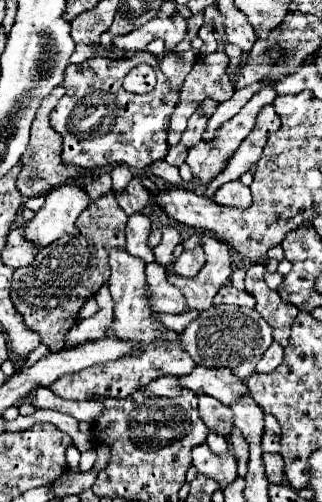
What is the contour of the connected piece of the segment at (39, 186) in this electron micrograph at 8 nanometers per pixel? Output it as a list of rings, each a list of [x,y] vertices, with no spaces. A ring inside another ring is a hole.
[[[56,87],[48,97],[42,99],[42,105],[36,113],[36,119],[32,123],[32,133],[30,133],[30,143],[28,143],[28,149],[26,153],[22,155],[20,159],[20,165],[22,165],[22,171],[16,179],[16,187],[18,191],[22,193],[22,197],[34,197],[34,195],[46,195],[48,191],[64,185],[68,179],[80,179],[80,177],[92,177],[94,173],[88,171],[88,169],[78,169],[74,165],[66,165],[62,159],[60,159],[60,153],[62,153],[62,137],[60,133],[56,133],[52,127],[50,127],[50,113],[52,109],[56,107],[56,103],[62,99],[66,91],[62,87]]]

